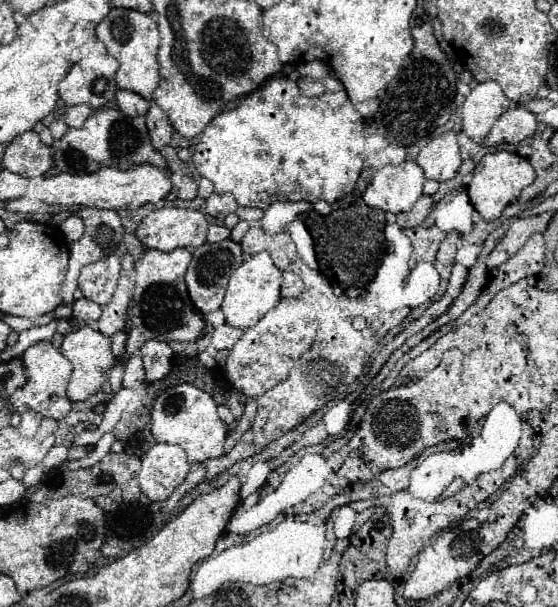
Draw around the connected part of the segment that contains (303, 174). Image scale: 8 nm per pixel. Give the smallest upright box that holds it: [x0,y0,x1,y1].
[192,76,366,208]

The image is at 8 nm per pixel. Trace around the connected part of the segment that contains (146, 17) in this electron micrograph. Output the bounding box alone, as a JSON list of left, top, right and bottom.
[96,8,160,100]

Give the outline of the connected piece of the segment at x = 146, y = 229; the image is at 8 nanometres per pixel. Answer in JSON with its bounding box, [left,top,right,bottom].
[134,208,206,252]

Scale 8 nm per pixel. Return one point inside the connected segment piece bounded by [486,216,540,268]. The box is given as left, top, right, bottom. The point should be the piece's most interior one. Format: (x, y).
(519, 231)

